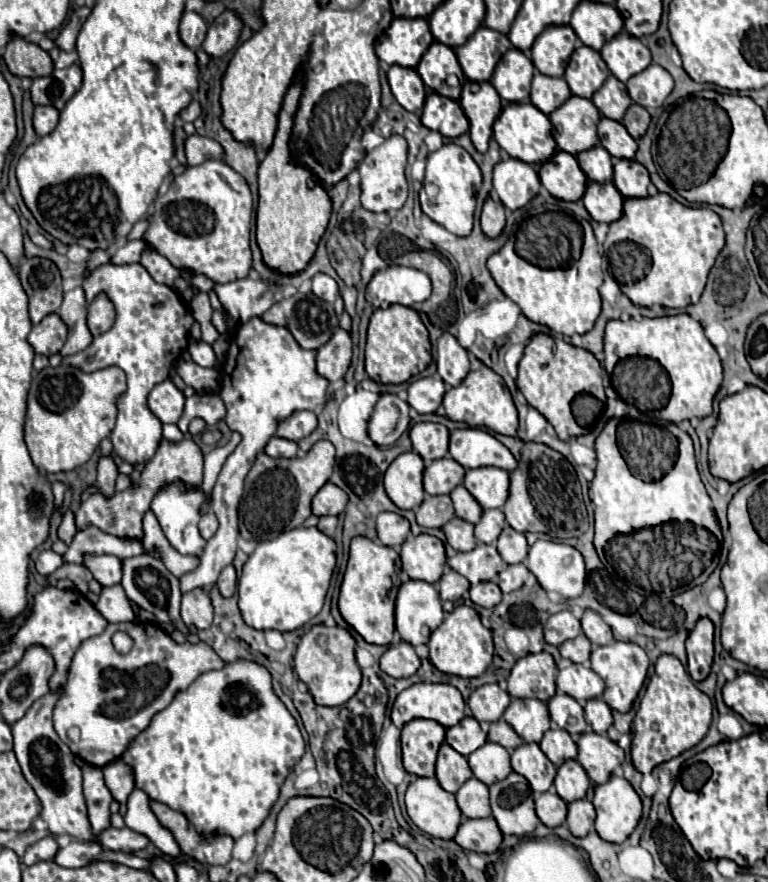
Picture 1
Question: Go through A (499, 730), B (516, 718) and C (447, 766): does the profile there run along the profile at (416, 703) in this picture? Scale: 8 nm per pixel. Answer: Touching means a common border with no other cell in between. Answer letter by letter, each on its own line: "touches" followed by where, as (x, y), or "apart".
A: apart
B: apart
C: apart

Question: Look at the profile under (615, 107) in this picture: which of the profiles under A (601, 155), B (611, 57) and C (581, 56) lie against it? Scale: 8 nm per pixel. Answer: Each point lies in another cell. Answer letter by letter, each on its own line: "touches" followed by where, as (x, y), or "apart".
A: apart
B: touches (617, 78)
C: touches (600, 87)

